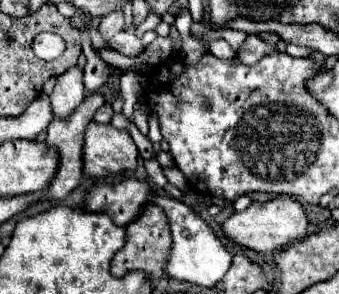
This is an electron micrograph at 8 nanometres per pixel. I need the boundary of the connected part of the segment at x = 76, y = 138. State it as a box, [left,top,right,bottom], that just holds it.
[46,94,106,198]

